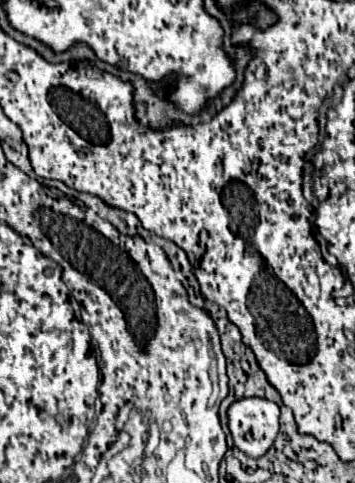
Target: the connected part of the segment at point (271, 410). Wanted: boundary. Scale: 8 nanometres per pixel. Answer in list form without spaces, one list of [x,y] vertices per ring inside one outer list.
[[[242,398],[228,408],[234,446],[248,456],[262,456],[278,434],[280,408],[266,398]]]

